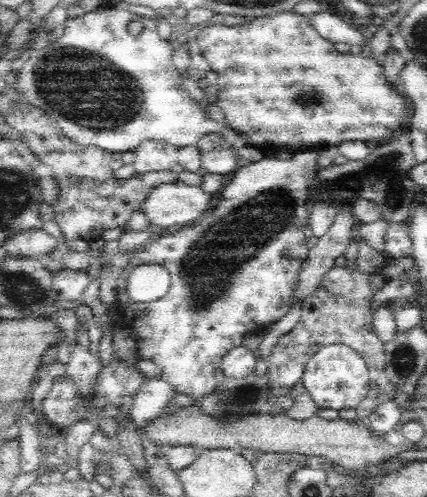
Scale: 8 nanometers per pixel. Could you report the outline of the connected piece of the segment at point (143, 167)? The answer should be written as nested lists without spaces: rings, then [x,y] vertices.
[[[144,141],[134,149],[135,161],[132,165],[135,174],[170,171],[178,164],[177,151],[178,148],[165,142]]]

